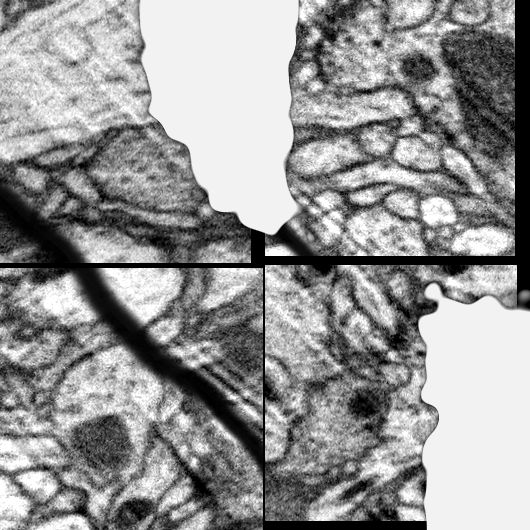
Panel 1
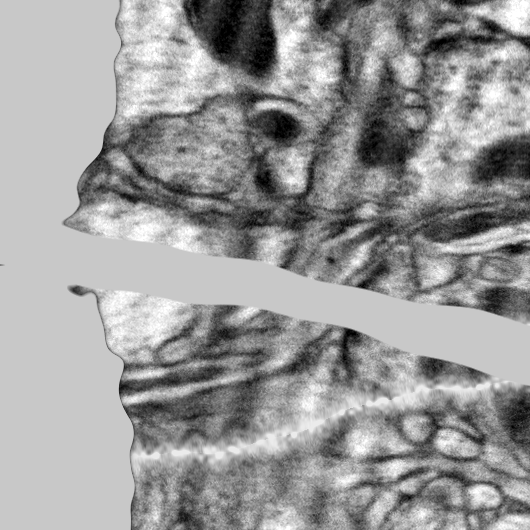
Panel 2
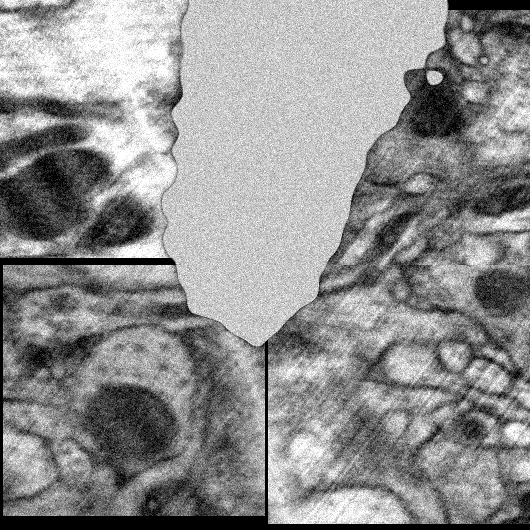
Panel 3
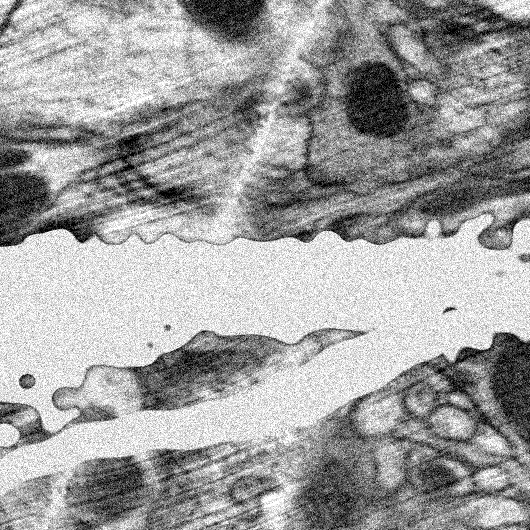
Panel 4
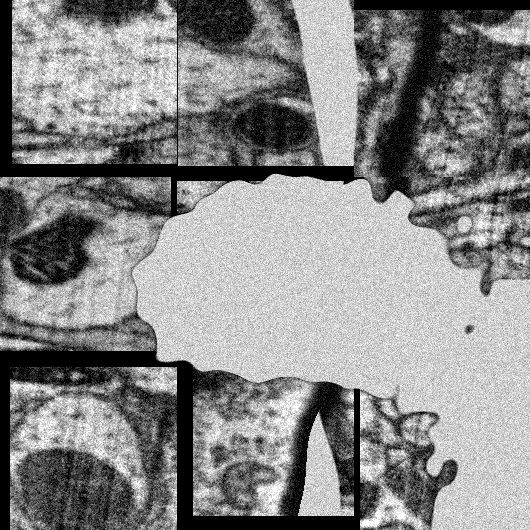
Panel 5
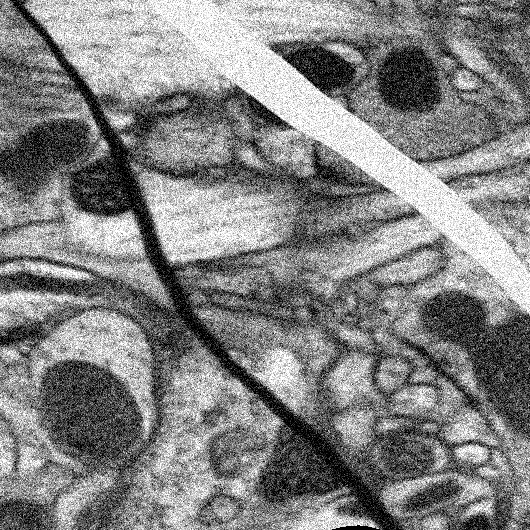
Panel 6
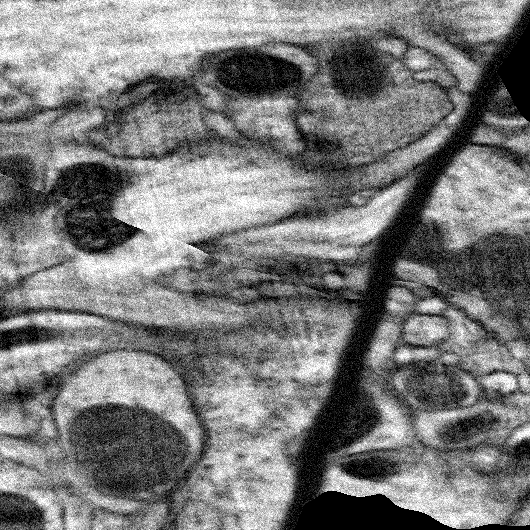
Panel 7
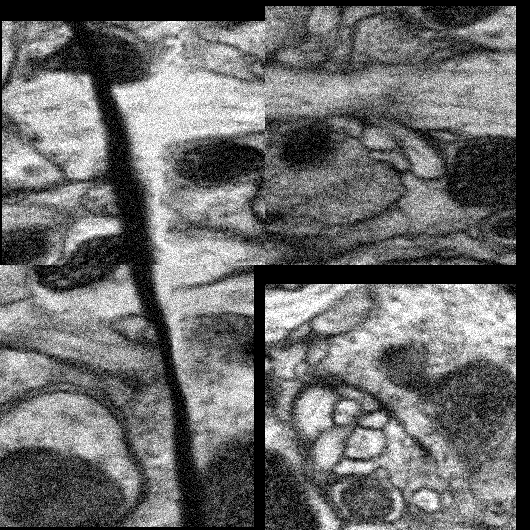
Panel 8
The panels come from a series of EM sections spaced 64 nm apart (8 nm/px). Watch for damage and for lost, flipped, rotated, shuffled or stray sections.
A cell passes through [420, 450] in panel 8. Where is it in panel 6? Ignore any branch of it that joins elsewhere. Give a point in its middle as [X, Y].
[452, 398]

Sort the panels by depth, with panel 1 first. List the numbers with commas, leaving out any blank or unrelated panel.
1, 2, 3, 4, 5, 6, 7, 8

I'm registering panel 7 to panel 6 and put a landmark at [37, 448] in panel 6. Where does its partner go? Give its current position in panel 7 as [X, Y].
[80, 497]

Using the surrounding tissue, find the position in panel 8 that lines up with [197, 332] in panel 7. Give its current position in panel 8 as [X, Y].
[139, 379]

